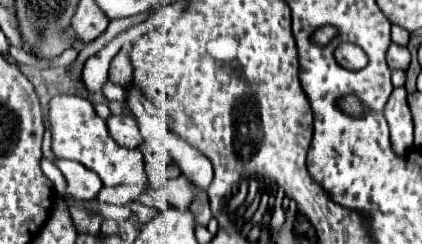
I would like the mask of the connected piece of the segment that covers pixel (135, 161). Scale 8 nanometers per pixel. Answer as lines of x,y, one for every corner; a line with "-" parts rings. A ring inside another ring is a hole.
57,95
49,101
49,117
51,117
51,135
53,145
51,151
59,159
71,159
87,169
95,171
105,187
117,185
145,185
147,175
143,167
143,155
139,149
127,149
117,145
109,133
105,121
95,113
91,101
75,97
75,95

